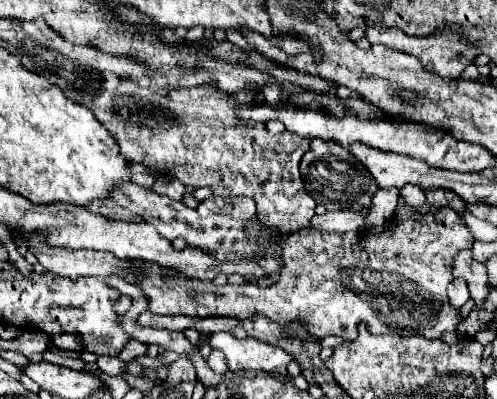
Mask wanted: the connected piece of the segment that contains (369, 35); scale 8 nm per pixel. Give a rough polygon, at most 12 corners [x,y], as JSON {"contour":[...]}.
{"contour":[[371,26],[365,38],[419,58],[423,70],[457,78],[481,52],[453,30],[429,38]]}

